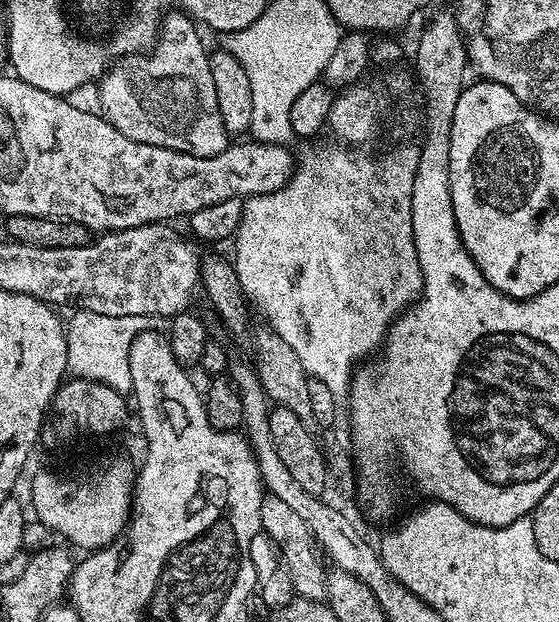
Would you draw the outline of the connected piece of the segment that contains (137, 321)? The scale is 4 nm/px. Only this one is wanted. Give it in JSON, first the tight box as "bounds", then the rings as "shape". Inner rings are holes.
{"bounds":[65,308,153,392],"shape":[[[80,308],[75,312],[65,326],[68,371],[74,377],[88,378],[120,392],[130,391],[129,350],[142,330],[152,329],[153,318],[149,315],[105,316]]]}

